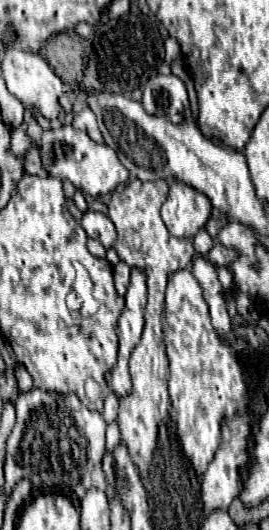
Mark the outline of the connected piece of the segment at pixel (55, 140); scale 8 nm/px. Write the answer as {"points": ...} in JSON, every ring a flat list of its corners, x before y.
{"points":[[63,126,59,130,45,132,41,138,41,158,43,158,43,164,51,166,49,168,51,176,55,174,63,180,67,178,77,190,83,190,85,194,91,194,91,196,103,196,107,192,113,192,117,186,125,184,129,178,129,172,115,156,115,150,91,140,87,132,75,130,73,126]]}

